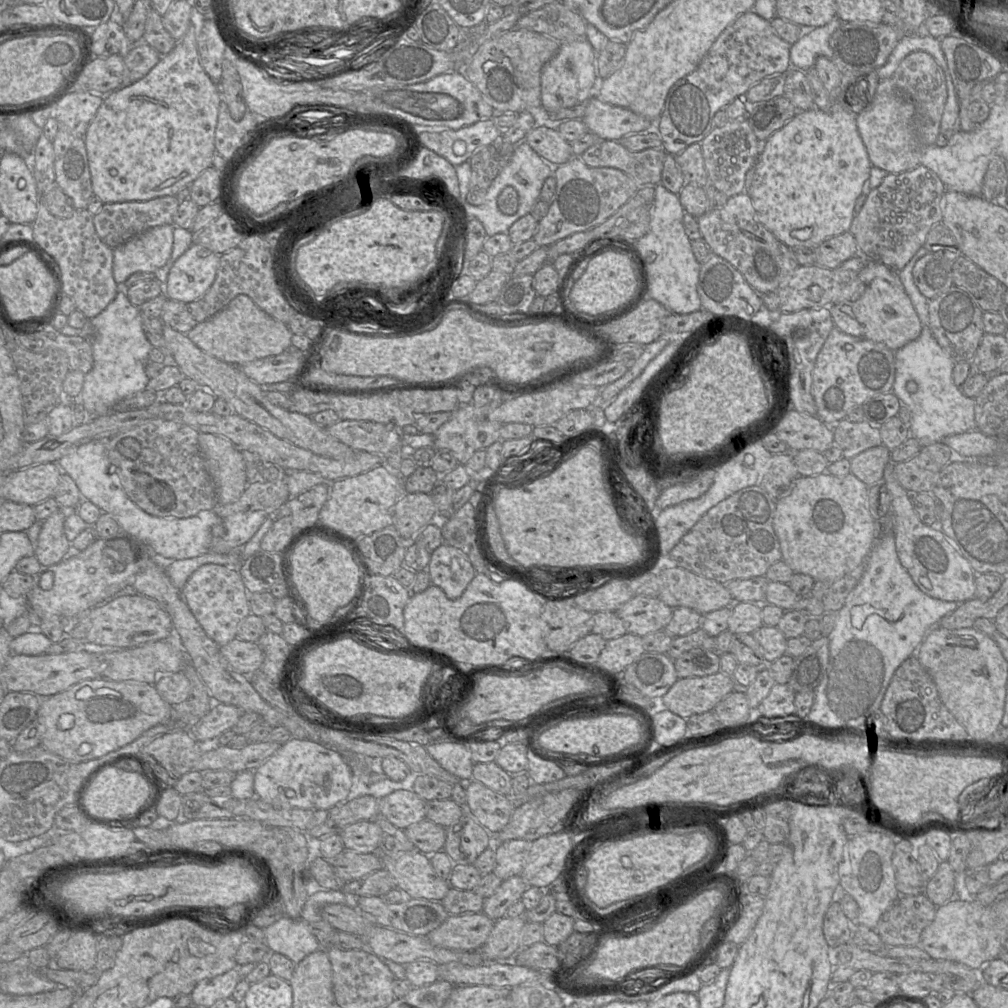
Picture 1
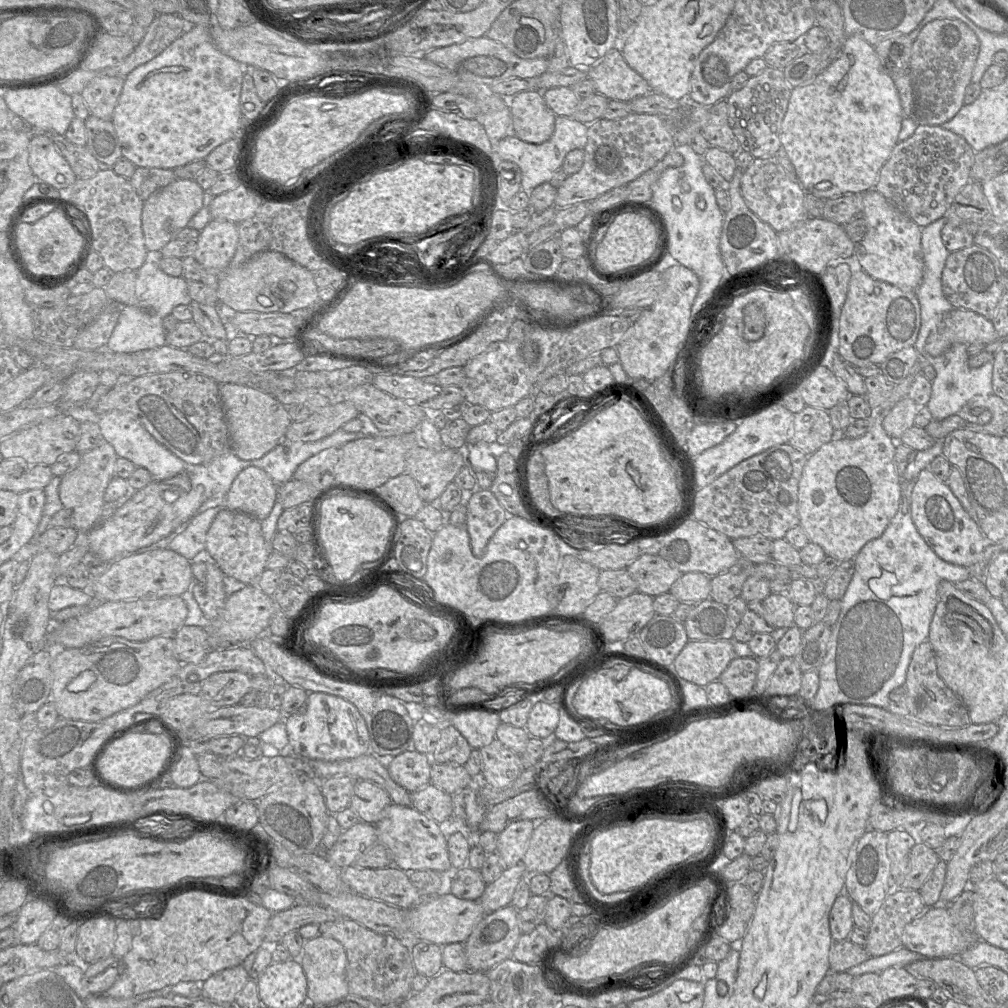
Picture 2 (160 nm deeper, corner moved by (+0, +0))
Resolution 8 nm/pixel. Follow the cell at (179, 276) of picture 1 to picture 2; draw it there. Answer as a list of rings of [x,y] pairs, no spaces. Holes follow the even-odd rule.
[[[145,261],[137,270],[136,294],[138,302],[124,307],[106,344],[115,353],[131,353],[165,345],[167,332],[163,327],[163,319],[176,306],[193,302],[188,292],[188,281],[182,276],[173,277],[164,273],[158,261]]]

